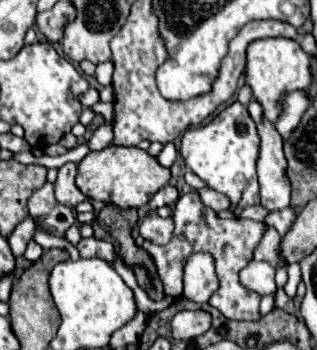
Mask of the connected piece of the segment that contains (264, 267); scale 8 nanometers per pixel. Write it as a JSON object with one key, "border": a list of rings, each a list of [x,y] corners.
{"border":[[[252,260],[242,272],[240,272],[240,282],[248,288],[254,290],[258,294],[272,294],[276,290],[276,282],[274,282],[274,274],[276,268],[268,262],[256,262]]]}

